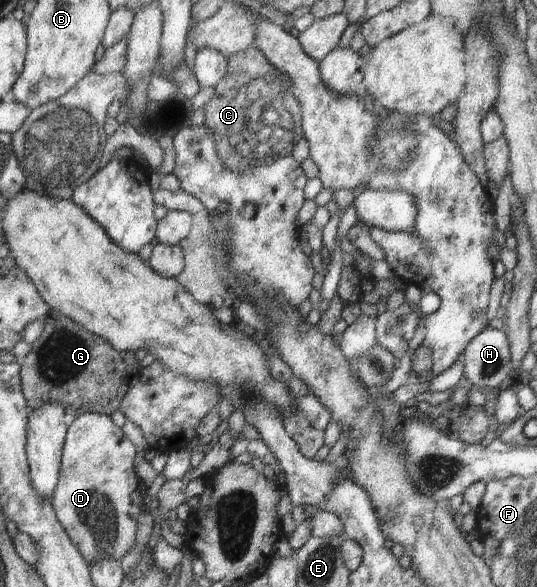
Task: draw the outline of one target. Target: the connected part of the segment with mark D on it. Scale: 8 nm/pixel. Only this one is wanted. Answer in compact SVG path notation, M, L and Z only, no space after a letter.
M84 413L77 416L67 427L66 440L60 460L60 478L51 498L55 517L68 534L68 538L80 550L84 562L90 566L94 560L108 560L118 558L122 560L132 550L136 538L137 519L142 511L142 498L146 486L136 476L136 448L124 436L122 429L112 421L110 415L102 413Z

